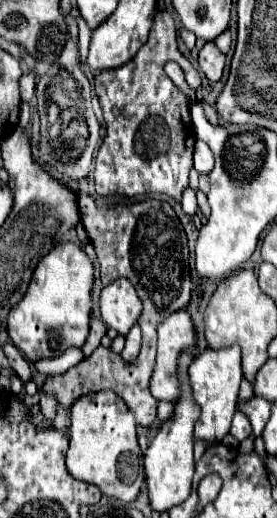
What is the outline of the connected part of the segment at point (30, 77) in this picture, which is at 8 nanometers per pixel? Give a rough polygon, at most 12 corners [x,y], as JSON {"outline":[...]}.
{"outline":[[35,73],[21,77],[21,99],[29,103],[35,95]]}

